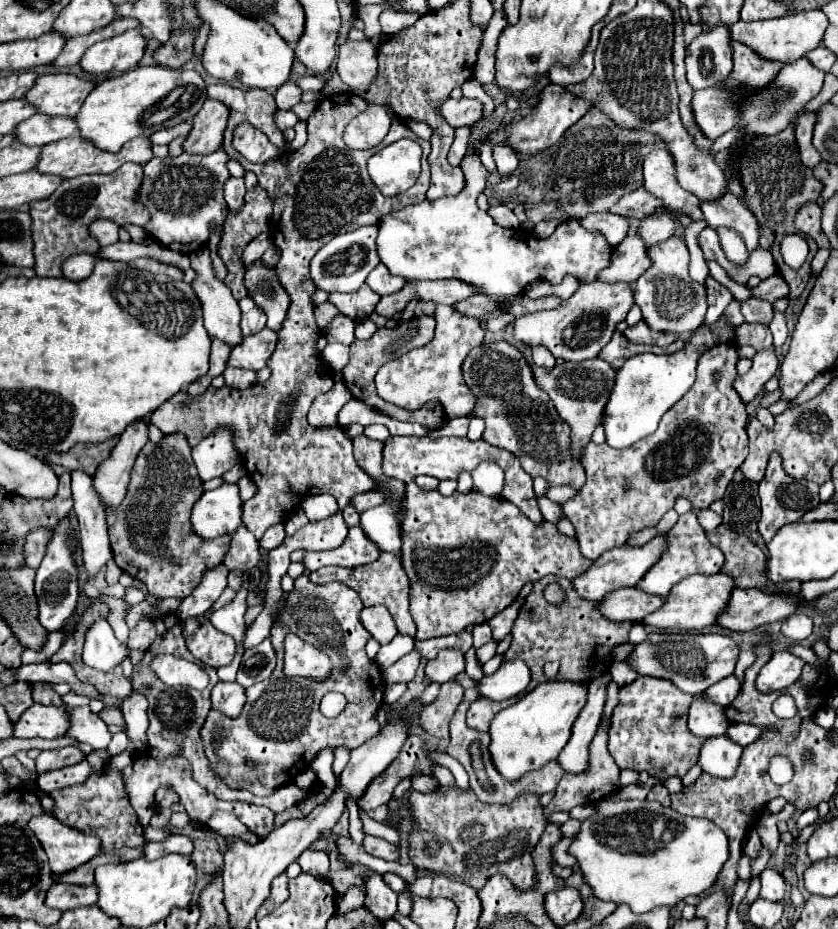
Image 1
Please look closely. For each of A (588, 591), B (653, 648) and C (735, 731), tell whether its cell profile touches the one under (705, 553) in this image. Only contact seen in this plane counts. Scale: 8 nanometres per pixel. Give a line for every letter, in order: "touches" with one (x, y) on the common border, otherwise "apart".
A: touches (654, 564)
B: apart
C: apart

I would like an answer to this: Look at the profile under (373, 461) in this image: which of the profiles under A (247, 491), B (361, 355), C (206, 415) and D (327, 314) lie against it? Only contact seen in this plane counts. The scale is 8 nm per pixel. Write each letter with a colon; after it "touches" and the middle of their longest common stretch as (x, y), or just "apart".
A: apart
B: apart
C: touches (362, 468)
D: apart

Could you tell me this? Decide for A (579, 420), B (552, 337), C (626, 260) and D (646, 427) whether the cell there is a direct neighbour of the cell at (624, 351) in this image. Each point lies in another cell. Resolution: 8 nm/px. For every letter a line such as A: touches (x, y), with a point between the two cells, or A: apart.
A: touches (607, 363)
B: touches (605, 343)
C: apart
D: touches (628, 358)

